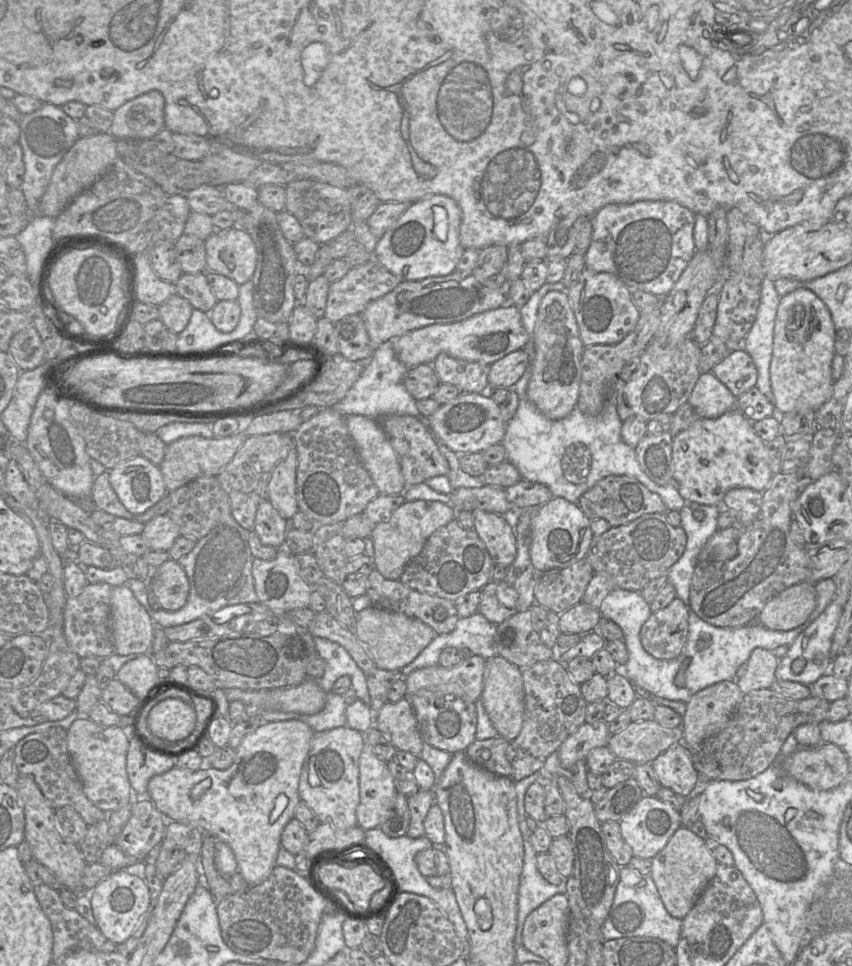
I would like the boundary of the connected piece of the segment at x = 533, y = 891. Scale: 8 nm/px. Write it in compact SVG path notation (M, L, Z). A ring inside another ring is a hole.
M525 820L519 822L524 846L524 861L518 891L517 928L515 947L522 945L522 931L526 917L542 903L558 893L566 893L565 881L553 885L546 881L537 869L537 853L531 844L532 831Z

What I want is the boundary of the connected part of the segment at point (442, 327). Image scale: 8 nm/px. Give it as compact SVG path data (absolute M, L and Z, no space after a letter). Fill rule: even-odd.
M507 303L459 322L431 324L412 330L394 339L393 345L397 358L409 369L423 363L432 363L440 353L491 365L509 353L522 349L530 338L522 324L520 308Z

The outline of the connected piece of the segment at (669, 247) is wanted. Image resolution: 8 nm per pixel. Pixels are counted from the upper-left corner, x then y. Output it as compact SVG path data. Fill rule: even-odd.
M643 200L630 204L608 204L592 217L592 239L584 254L585 268L618 277L630 291L642 290L663 298L675 286L696 253L695 213L675 201Z

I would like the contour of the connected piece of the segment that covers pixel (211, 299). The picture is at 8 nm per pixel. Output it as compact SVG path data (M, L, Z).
M205 272L182 273L175 283L177 294L190 302L193 308L210 313L218 302L206 278Z

